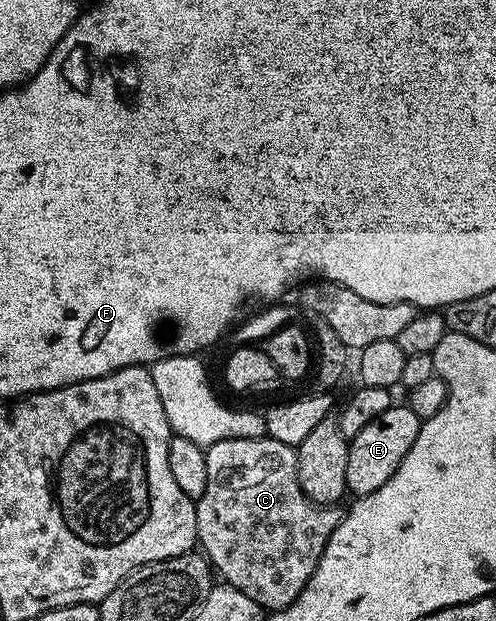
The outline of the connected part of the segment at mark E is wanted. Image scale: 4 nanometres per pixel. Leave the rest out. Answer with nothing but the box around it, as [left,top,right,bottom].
[346,404,422,498]

